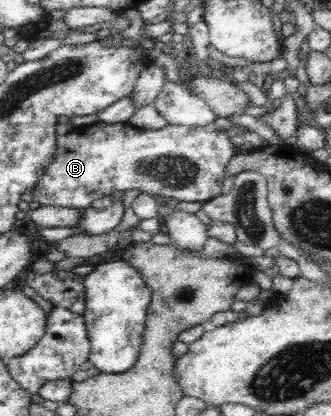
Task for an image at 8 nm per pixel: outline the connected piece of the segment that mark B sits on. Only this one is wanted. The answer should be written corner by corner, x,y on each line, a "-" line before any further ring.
97,122
87,127
78,127
66,135
56,136
54,162
49,164
34,190
33,200
44,206
74,207
90,211
94,200
114,191
137,188
141,193
184,202
207,203
222,194
222,184
230,174
227,166
236,156
236,145
230,139
232,133
210,122
204,126
178,126
168,124
160,130
136,128
126,122

